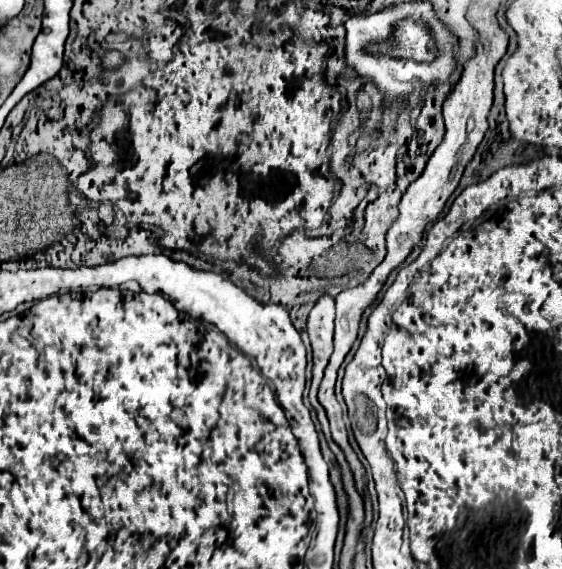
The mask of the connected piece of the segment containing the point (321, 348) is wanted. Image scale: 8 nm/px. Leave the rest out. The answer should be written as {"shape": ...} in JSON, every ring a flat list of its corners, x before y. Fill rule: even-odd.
{"shape":[[322,296,316,306,310,310,308,320,306,320,306,332,310,336,310,344,312,344,312,352,314,352,314,368,312,368,312,386,310,386,310,404,314,406,322,432,326,436,326,442,330,446,330,450,334,452,334,456,338,456,338,446,330,440,330,426,328,426,328,418,324,408,320,406,316,392,324,374,324,368,328,364,328,358,332,354,332,334,334,334,334,300,330,296]]}

